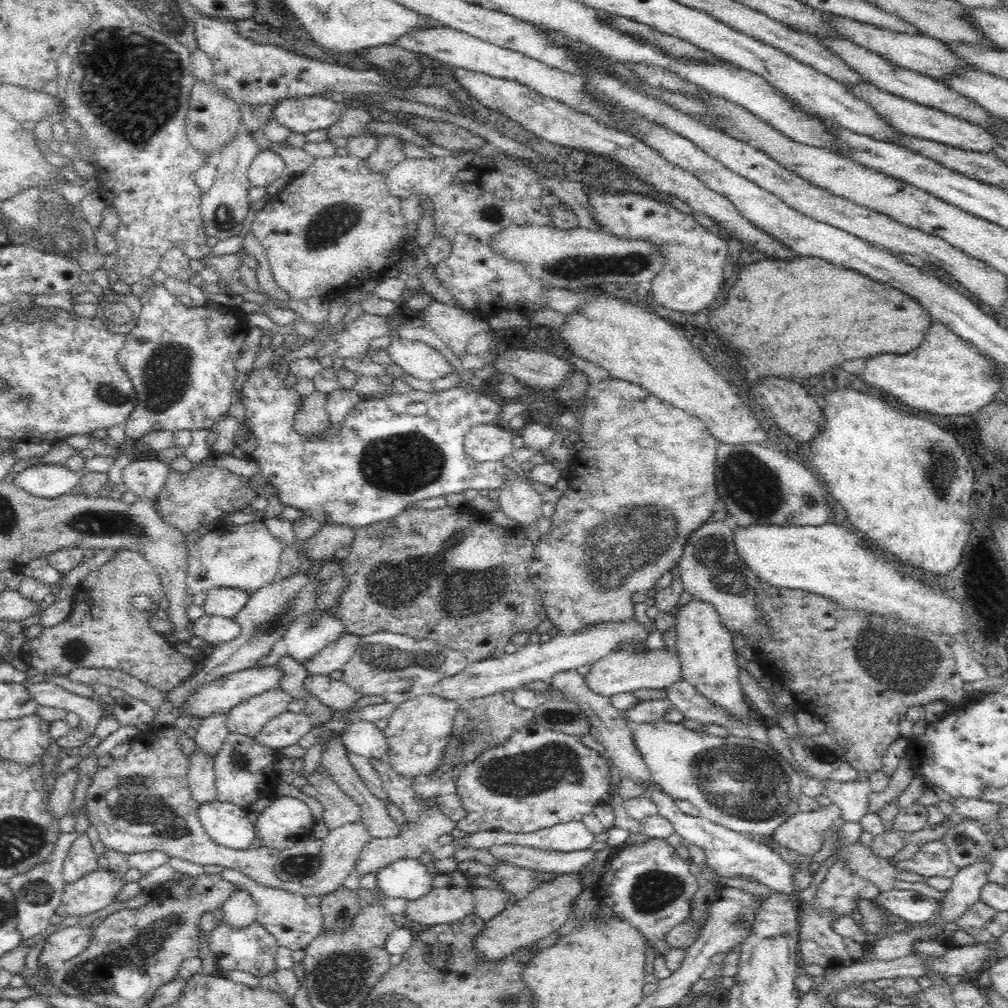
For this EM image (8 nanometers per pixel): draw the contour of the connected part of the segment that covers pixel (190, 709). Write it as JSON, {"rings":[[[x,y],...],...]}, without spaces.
{"rings":[[[276,663],[269,665],[262,665],[261,667],[250,667],[246,670],[239,670],[238,672],[232,674],[226,674],[206,686],[202,686],[198,692],[194,692],[186,704],[182,704],[181,708],[185,708],[185,713],[188,717],[193,714],[198,714],[203,718],[206,715],[212,714],[213,712],[219,713],[220,711],[228,712],[234,706],[248,700],[248,698],[254,698],[255,696],[260,696],[264,692],[272,689],[280,689],[280,680],[284,676],[284,671],[282,667],[278,667]]]}

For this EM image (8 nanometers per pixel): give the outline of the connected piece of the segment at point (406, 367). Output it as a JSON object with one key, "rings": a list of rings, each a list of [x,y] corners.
{"rings":[[[396,335],[388,350],[400,372],[424,382],[438,379],[452,369],[444,356],[422,342],[405,340]]]}

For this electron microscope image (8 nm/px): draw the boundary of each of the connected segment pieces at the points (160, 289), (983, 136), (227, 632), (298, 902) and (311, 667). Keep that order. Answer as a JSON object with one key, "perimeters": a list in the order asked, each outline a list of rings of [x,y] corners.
{"perimeters":[[[[154,283],[152,286],[146,288],[144,296],[141,298],[142,312],[137,320],[135,328],[127,334],[127,338],[124,347],[118,354],[118,362],[124,366],[124,371],[128,373],[130,379],[132,379],[132,385],[138,393],[138,405],[136,406],[135,412],[129,417],[129,420],[125,423],[125,433],[127,442],[134,444],[139,443],[139,438],[152,432],[153,430],[200,430],[202,428],[212,428],[213,424],[221,418],[224,412],[229,410],[232,404],[232,396],[236,394],[234,383],[238,378],[239,371],[236,369],[236,360],[238,355],[242,353],[242,346],[244,346],[244,340],[250,331],[247,318],[242,318],[243,315],[235,308],[224,308],[222,307],[219,312],[213,312],[202,307],[188,307],[183,303],[180,303],[163,284]]],[[[856,84],[856,86],[848,86],[850,91],[854,92],[854,95],[864,99],[864,101],[870,102],[870,105],[878,111],[892,127],[896,127],[903,134],[912,136],[914,138],[924,138],[926,140],[932,140],[939,142],[940,144],[954,146],[960,150],[969,150],[970,152],[979,152],[980,154],[992,154],[998,146],[995,136],[986,132],[983,128],[970,124],[968,121],[955,118],[954,116],[945,114],[941,110],[928,108],[916,104],[915,102],[900,98],[895,94],[888,91],[879,89],[874,84]]],[[[206,613],[192,621],[191,630],[194,636],[214,645],[232,640],[240,632],[232,618]]],[[[224,868],[220,872],[221,878],[230,882],[232,886],[246,888],[253,897],[257,906],[255,920],[262,923],[262,926],[276,938],[279,946],[286,946],[293,950],[303,949],[308,946],[309,942],[323,930],[322,909],[320,909],[321,896],[303,896],[289,892],[284,888],[273,888],[272,886],[263,886],[256,880],[246,876],[246,873],[236,869]]],[[[342,633],[336,640],[327,644],[319,653],[316,653],[304,667],[308,673],[329,674],[334,670],[340,670],[350,662],[352,654],[360,646],[360,635]]]]}

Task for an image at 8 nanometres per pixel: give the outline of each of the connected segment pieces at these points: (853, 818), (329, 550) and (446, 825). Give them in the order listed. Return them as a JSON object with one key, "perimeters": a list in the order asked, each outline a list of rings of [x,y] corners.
{"perimeters":[[[[858,772],[859,780],[852,783],[838,783],[830,780],[824,784],[822,798],[826,802],[837,804],[844,823],[860,824],[869,814],[870,806],[870,776],[868,773]]],[[[324,524],[308,542],[302,544],[309,553],[300,553],[302,563],[310,556],[316,561],[322,561],[335,555],[338,548],[351,544],[356,534],[356,528],[346,524]]],[[[435,804],[427,806],[423,808],[420,819],[416,823],[404,825],[400,836],[396,836],[396,838],[371,838],[362,848],[362,852],[356,860],[355,869],[363,875],[370,871],[378,872],[404,858],[419,858],[424,851],[436,846],[436,842],[442,834],[448,834],[454,828],[455,823],[450,821],[444,812],[441,812],[439,806],[435,806]]]]}

